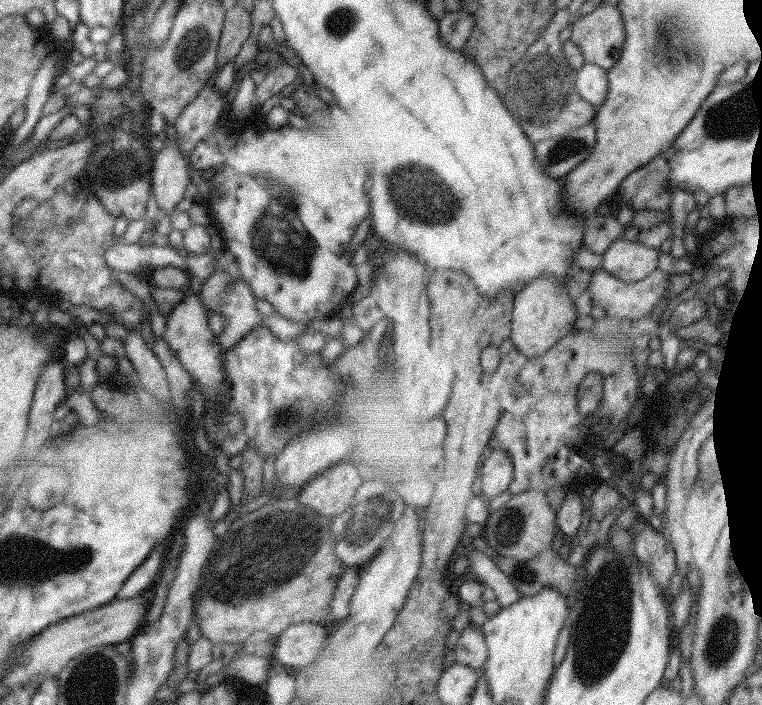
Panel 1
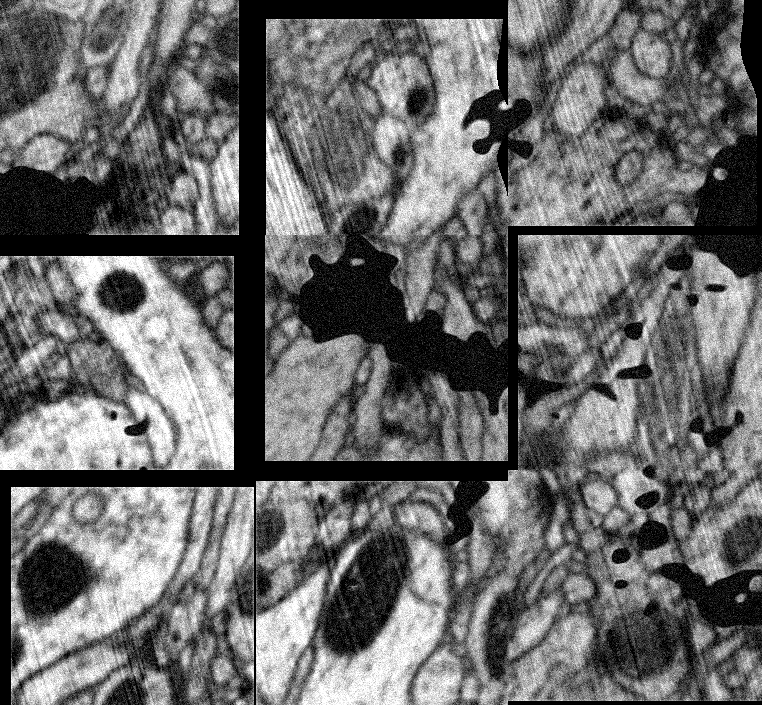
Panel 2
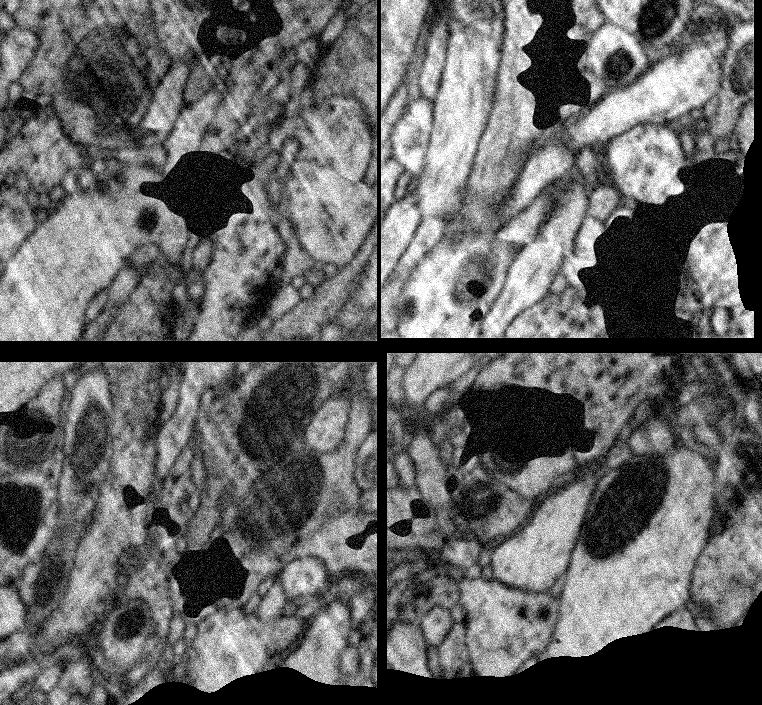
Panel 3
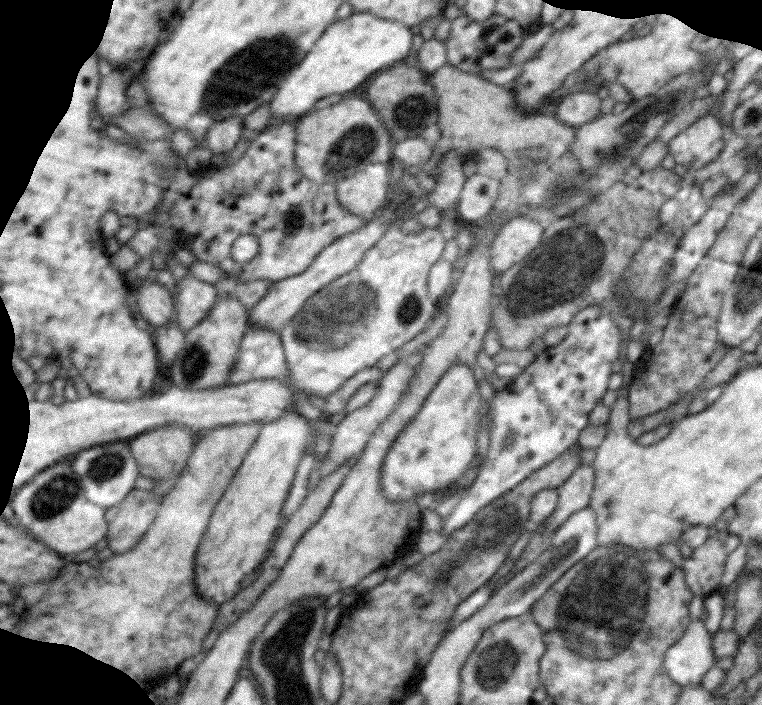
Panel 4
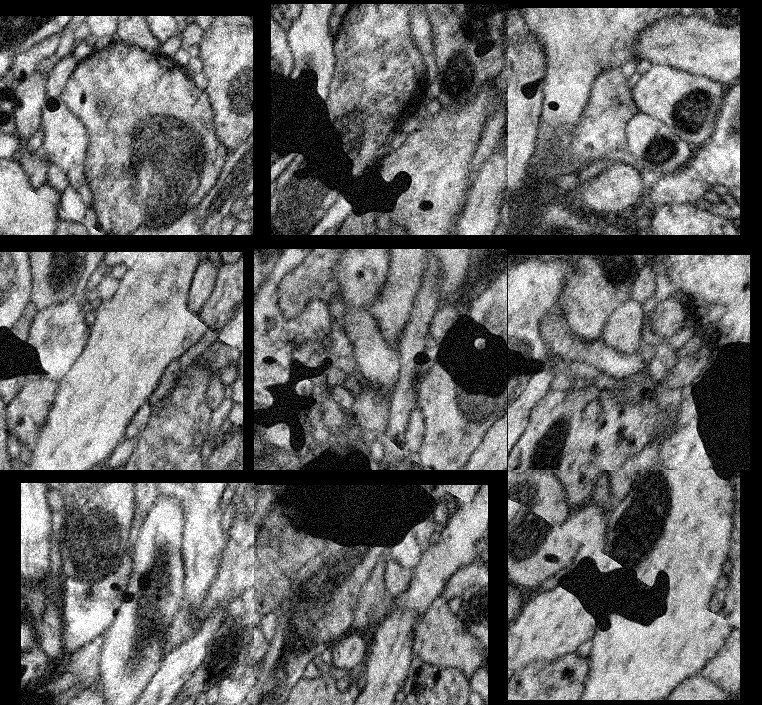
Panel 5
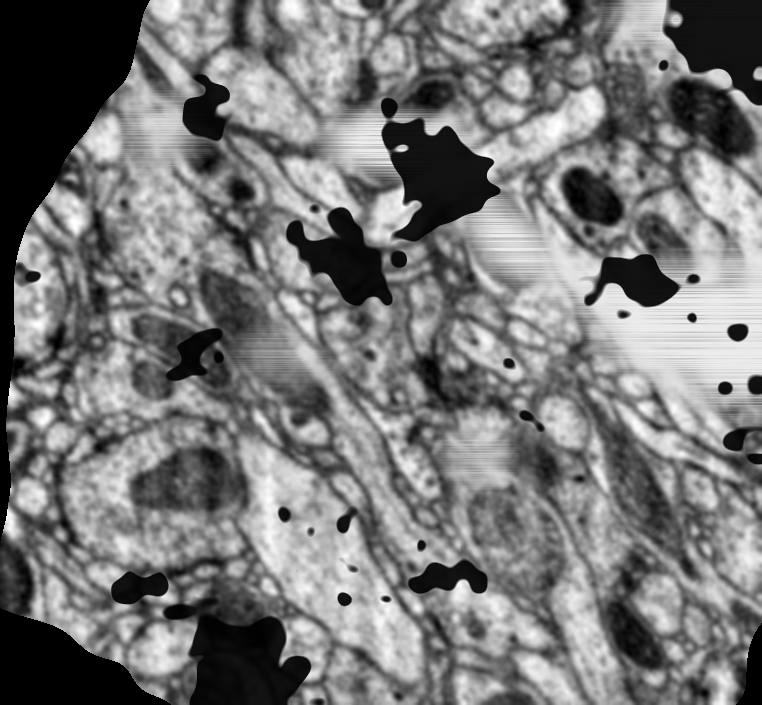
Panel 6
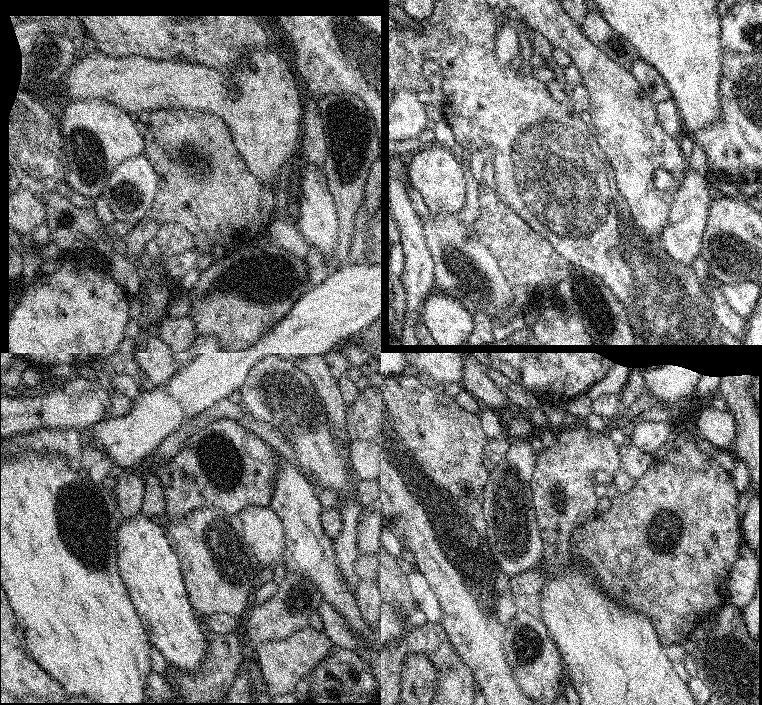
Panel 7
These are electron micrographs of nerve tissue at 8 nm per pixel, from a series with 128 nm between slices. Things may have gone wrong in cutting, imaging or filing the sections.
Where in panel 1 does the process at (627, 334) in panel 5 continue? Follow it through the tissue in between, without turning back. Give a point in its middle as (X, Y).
(631, 301)

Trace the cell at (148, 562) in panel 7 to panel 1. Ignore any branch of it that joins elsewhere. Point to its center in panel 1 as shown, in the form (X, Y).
(522, 646)

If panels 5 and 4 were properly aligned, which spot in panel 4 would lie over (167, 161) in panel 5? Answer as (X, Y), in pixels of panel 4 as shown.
(595, 617)

